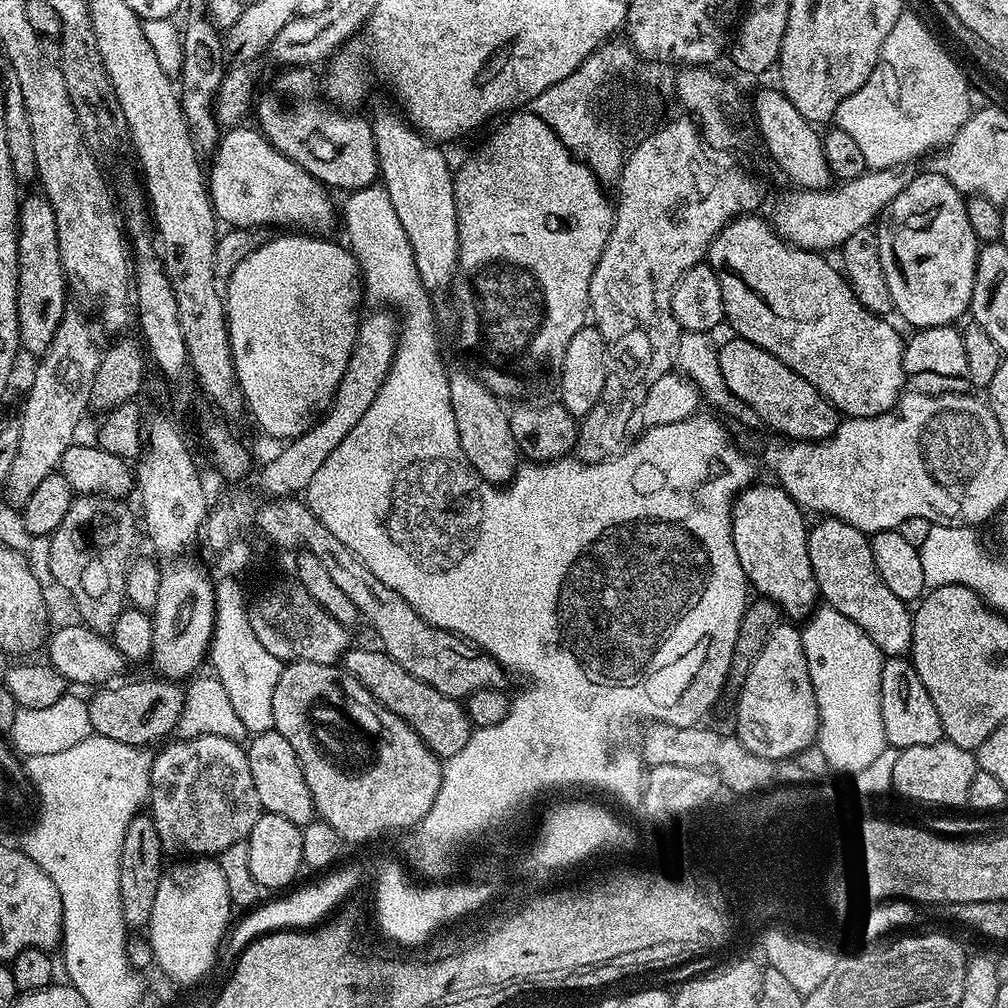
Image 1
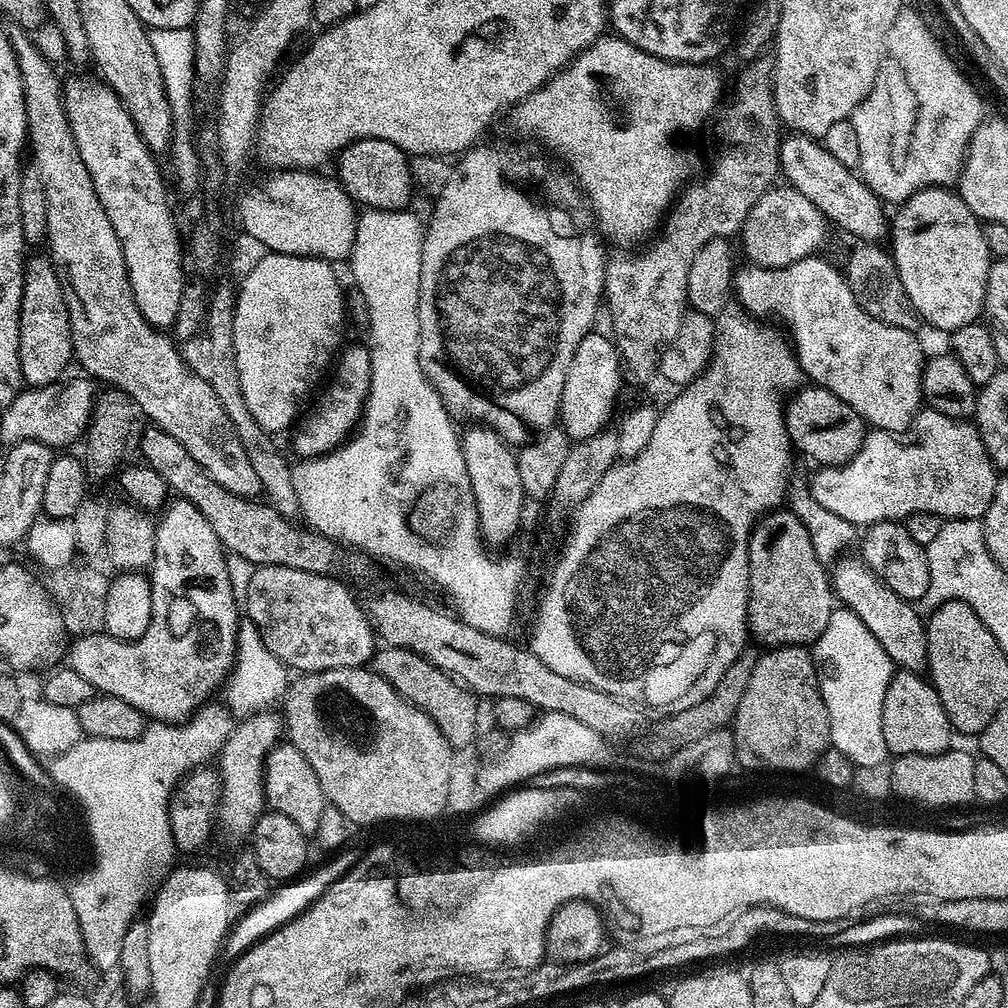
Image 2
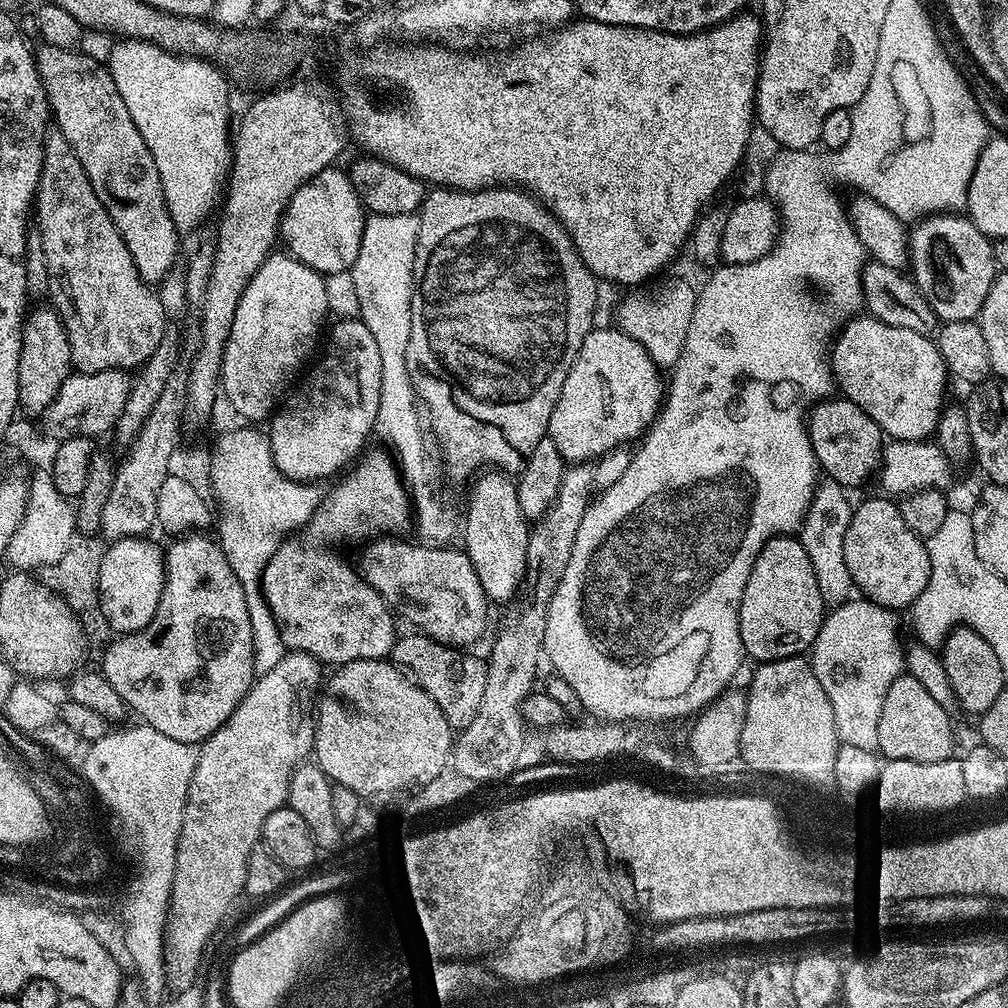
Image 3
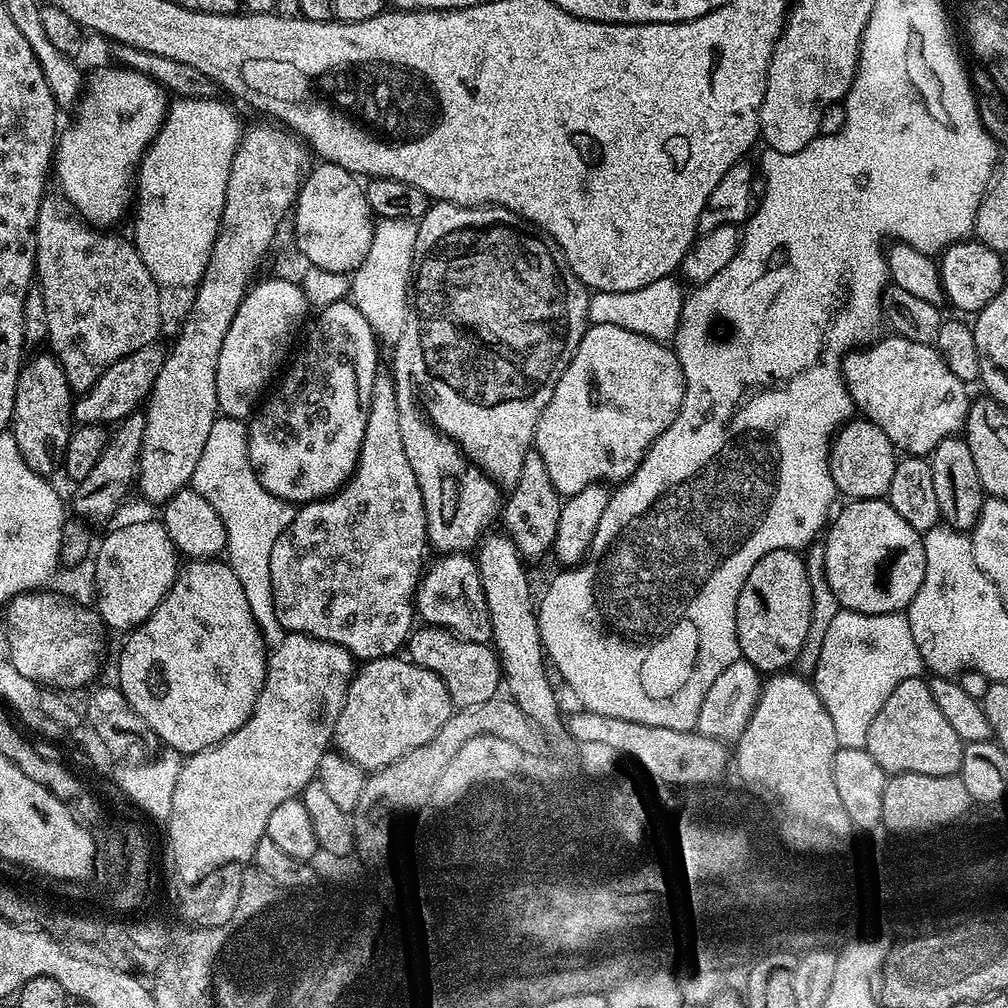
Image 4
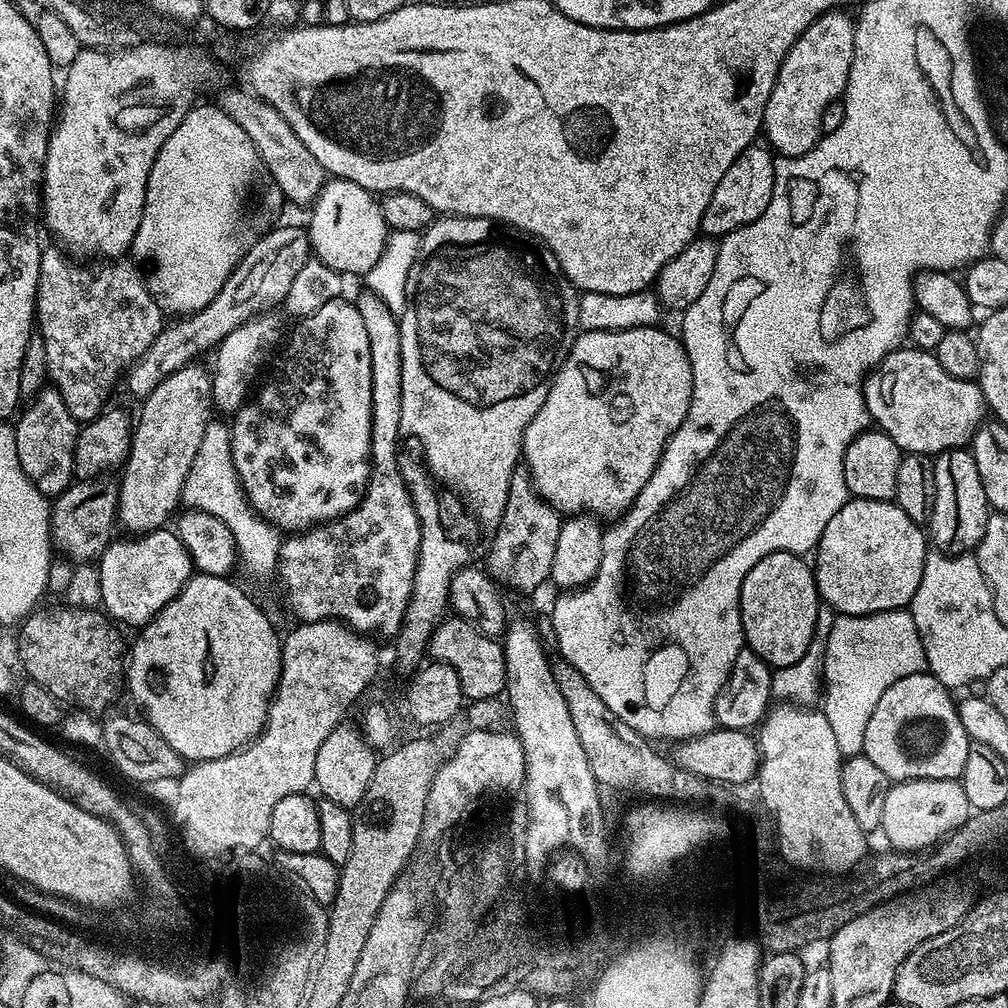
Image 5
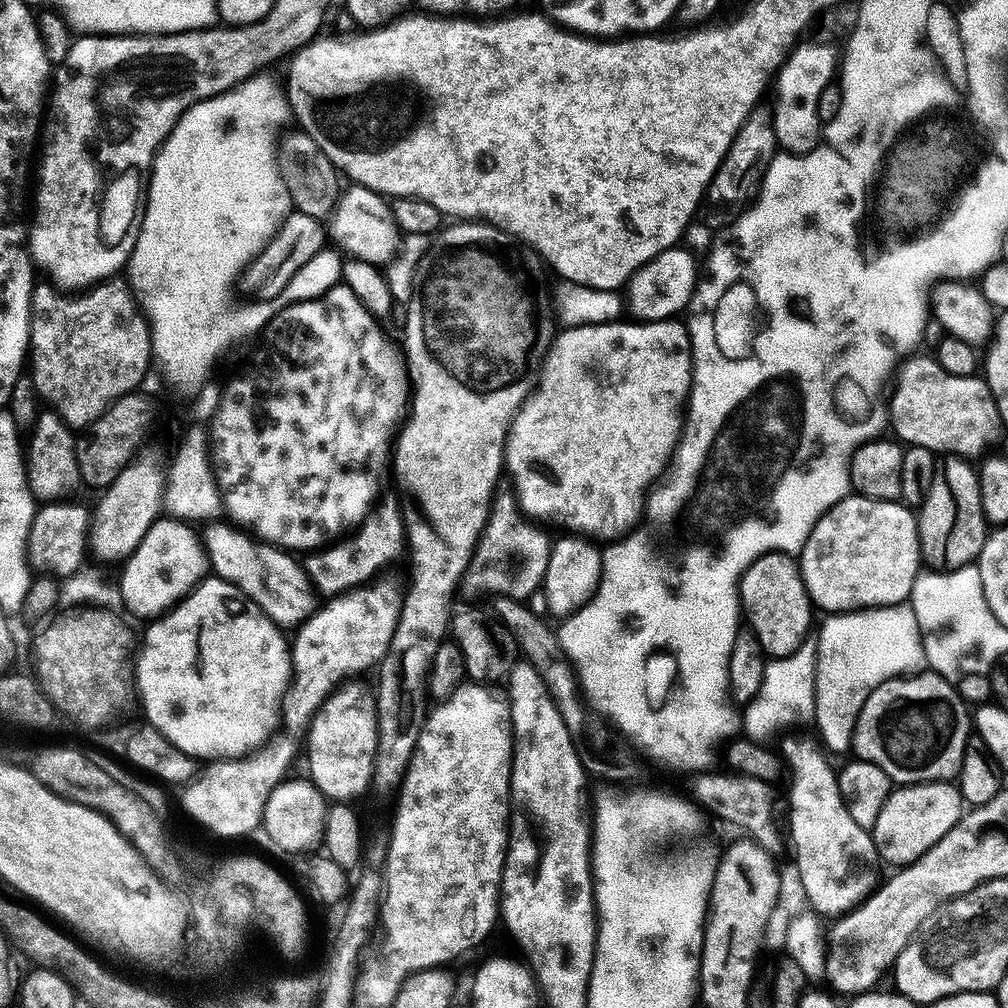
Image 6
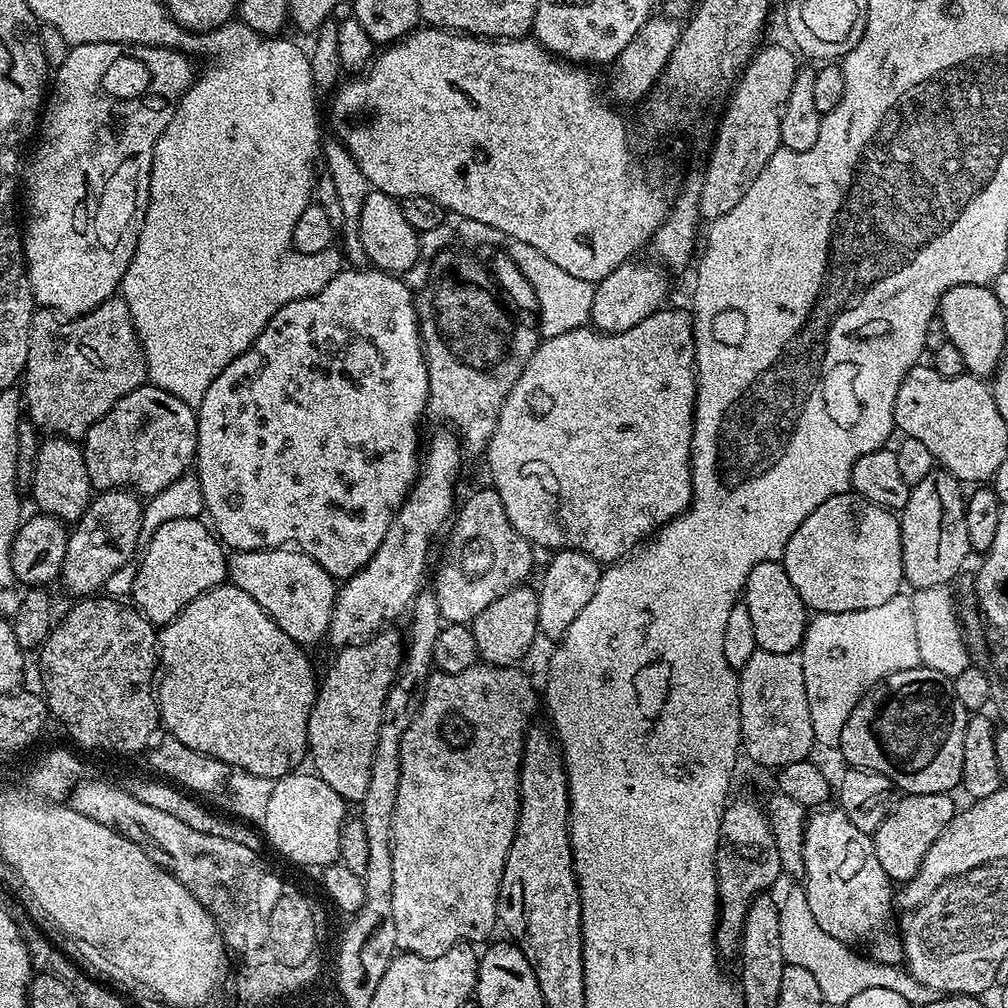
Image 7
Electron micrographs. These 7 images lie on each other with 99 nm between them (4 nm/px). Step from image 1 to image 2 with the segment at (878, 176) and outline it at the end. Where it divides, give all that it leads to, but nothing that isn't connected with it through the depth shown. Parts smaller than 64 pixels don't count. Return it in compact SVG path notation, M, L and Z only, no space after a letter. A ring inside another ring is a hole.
M780 187L769 188L762 198L758 198L758 202L754 202L741 228L742 248L753 267L781 268L804 260L820 250L826 236L827 219L814 202L798 194L796 188Z

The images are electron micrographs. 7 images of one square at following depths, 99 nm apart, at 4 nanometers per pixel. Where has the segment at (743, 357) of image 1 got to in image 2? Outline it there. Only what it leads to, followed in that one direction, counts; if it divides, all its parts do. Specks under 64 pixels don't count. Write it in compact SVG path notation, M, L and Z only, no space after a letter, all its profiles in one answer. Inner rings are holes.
M804 386L791 393L784 409L784 421L793 449L799 455L801 452L809 456L816 466L845 464L862 446L866 431L864 419L857 412L850 410L842 398L819 386Z

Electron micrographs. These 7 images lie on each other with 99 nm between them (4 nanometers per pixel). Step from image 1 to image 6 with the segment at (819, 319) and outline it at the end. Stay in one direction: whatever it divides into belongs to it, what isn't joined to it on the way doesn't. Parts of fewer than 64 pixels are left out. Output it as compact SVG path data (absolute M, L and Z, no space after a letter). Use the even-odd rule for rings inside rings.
M913 354L899 365L890 392L891 431L896 431L895 435L905 445L917 444L934 454L983 457L1002 431L998 406L988 389L988 381L979 375L946 374L931 355L920 355Z

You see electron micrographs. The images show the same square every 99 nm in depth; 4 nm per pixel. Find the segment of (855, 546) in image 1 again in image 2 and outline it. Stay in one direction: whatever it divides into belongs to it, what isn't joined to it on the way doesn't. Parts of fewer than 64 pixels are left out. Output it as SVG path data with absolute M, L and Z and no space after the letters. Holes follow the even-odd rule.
M856 554L841 555L831 565L830 579L837 601L854 614L858 614L858 618L862 618L866 630L870 630L870 634L878 638L882 650L886 650L897 669L918 673L927 669L928 633L925 621L914 607L913 601L904 600L898 594L894 594L894 590L882 583Z

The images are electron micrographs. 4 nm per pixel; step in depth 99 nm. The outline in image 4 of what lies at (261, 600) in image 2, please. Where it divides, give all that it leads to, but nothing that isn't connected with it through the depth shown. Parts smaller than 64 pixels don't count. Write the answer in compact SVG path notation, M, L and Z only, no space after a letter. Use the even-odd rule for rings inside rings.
M377 374L374 378L374 390L370 396L366 430L362 438L362 450L356 468L352 471L352 476L331 496L326 496L322 500L309 500L307 504L303 505L297 511L292 524L286 526L286 530L282 530L282 534L278 534L278 542L274 542L274 550L270 550L270 582L274 590L274 610L278 613L278 622L284 627L285 633L306 632L319 640L329 640L338 646L342 646L360 662L397 655L405 647L406 641L414 628L414 623L412 624L412 616L414 620L414 597L416 586L420 583L421 575L426 568L424 546L426 548L428 543L427 516L426 508L423 506L422 491L419 489L414 469L410 466L410 460L406 458L406 451L402 442L395 382L391 375Z

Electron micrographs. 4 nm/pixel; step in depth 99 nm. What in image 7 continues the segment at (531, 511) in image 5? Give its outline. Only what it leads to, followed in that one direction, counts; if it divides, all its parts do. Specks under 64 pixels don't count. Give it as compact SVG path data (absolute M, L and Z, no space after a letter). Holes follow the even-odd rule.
M491 486L480 488L468 501L459 505L451 521L448 553L445 564L436 576L434 591L438 598L441 621L450 624L471 625L472 620L490 602L502 598L511 588L525 583L532 572L533 545L506 518L502 498Z

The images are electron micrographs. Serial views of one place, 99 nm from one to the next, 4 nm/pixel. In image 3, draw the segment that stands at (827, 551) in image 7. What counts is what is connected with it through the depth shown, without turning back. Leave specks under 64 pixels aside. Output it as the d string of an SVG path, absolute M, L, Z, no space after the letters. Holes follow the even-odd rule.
M891 499L864 500L855 505L850 526L846 530L846 570L850 570L850 578L858 589L861 597L867 598L871 603L879 604L881 608L893 610L907 609L926 590L926 582L930 578L930 558L928 545L910 526L906 526L906 518L902 518L899 507Z

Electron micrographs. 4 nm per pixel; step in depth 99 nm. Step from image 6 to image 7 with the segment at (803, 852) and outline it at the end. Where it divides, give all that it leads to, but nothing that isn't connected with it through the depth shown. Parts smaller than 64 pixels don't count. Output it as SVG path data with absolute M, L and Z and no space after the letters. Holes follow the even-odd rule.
M838 806L830 807L813 811L804 825L802 876L808 879L806 891L810 914L814 914L814 922L836 940L865 940L875 963L900 964L904 960L901 937L887 932L892 904L894 908L893 881L889 880L886 870L882 870L878 854L874 854L872 836L858 830Z

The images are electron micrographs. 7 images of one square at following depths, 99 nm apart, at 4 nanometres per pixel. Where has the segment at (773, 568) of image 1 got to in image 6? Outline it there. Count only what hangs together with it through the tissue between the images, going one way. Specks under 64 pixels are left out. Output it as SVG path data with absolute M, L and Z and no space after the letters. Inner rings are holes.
M768 552L765 556L759 556L746 569L744 577L740 579L740 606L743 619L748 619L747 627L755 634L761 653L765 657L775 658L794 654L794 650L798 650L798 646L802 646L805 640L809 639L808 627L812 624L814 605L800 577L799 563L789 553Z

